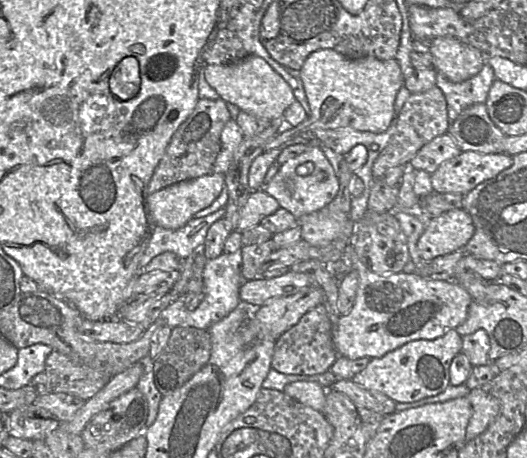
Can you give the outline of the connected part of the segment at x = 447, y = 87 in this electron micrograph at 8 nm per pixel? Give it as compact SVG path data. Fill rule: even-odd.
M487 63L478 74L460 83L454 83L443 73L437 72L436 85L447 101L449 127L464 109L486 102L495 79L493 68Z

